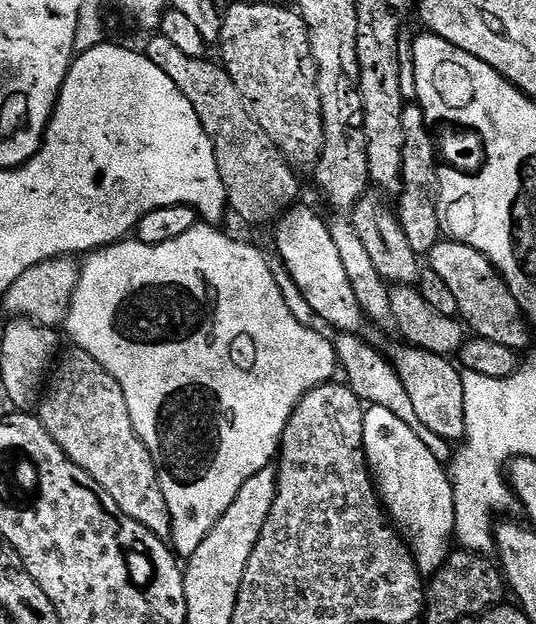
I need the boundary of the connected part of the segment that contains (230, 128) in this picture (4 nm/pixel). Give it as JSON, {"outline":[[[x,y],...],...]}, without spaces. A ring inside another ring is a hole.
{"outline":[[[161,34],[152,36],[155,37],[145,47],[145,54],[153,66],[161,66],[161,70],[173,78],[177,90],[181,90],[193,110],[197,110],[197,118],[201,118],[201,126],[213,142],[229,208],[241,214],[250,226],[270,225],[299,200],[299,180],[291,173],[292,165],[279,151],[278,144],[257,126],[226,68],[218,63],[210,64],[207,58],[181,54],[181,50]]]}

